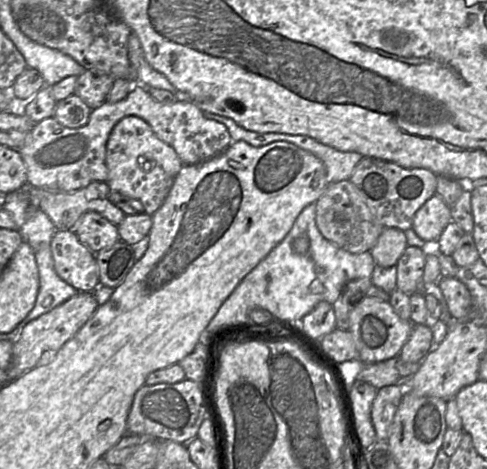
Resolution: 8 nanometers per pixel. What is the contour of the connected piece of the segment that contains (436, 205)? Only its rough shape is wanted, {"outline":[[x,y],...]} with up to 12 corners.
{"outline":[[434,194],[411,228],[434,246],[450,221],[450,207]]}

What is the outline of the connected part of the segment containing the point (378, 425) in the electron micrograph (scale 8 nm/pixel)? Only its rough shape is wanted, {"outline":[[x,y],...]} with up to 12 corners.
{"outline":[[404,388],[378,389],[371,406],[377,441],[387,441]]}

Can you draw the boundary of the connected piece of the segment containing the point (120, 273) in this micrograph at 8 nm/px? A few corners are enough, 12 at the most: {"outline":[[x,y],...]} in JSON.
{"outline":[[118,240],[95,253],[100,285],[116,288],[136,262]]}

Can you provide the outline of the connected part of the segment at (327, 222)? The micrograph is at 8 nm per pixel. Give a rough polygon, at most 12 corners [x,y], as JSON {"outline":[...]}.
{"outline":[[349,180],[316,201],[325,239],[370,251],[386,228]]}

